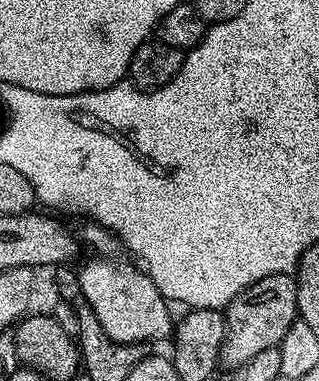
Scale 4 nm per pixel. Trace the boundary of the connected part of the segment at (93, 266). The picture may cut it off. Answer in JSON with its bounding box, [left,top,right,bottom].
[78,222,174,346]

